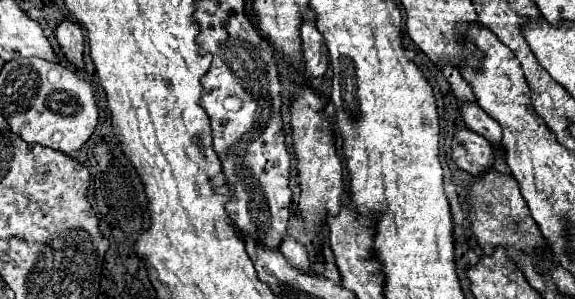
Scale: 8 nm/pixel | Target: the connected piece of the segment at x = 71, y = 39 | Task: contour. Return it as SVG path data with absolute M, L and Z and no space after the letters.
M65 18L65 20L57 26L57 30L55 30L55 38L57 38L57 42L61 44L61 48L63 48L65 56L67 56L67 60L69 60L73 66L81 68L81 66L83 66L83 48L85 48L85 40L83 40L83 30L81 30L81 26L79 26L75 20Z

